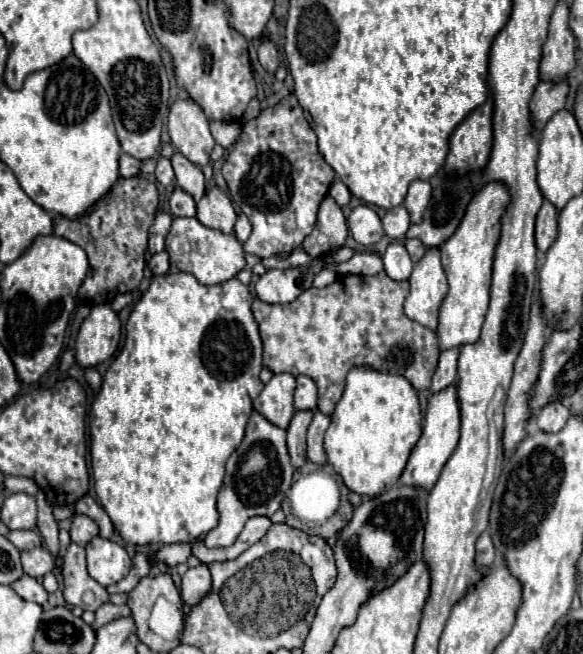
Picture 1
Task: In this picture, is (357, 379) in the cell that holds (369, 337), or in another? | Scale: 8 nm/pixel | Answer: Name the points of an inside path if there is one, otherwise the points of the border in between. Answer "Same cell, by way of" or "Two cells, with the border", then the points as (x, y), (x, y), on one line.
Two cells, with the border (330, 416), (333, 414), (345, 390), (349, 371), (357, 365), (369, 365), (369, 367), (373, 367), (377, 371), (403, 375), (417, 391)

